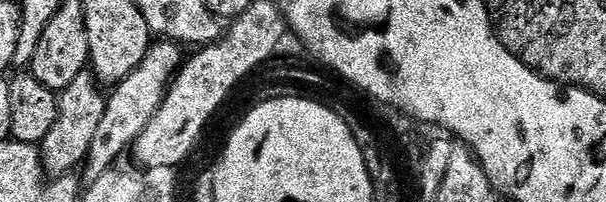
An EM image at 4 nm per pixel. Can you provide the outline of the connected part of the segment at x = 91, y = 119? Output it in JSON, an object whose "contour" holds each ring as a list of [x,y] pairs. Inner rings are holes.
{"contour":[[[84,71],[69,83],[69,87],[58,90],[59,110],[55,116],[53,128],[49,130],[49,135],[38,146],[39,157],[43,161],[43,171],[48,178],[68,176],[78,163],[86,162],[89,155],[89,147],[93,147],[93,138],[97,131],[97,126],[105,116],[107,110],[107,97],[94,73]]]}

